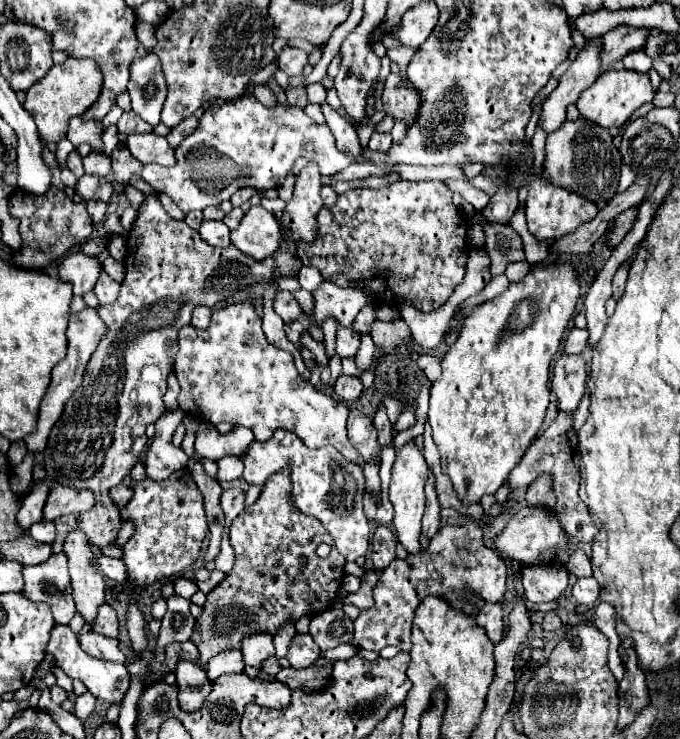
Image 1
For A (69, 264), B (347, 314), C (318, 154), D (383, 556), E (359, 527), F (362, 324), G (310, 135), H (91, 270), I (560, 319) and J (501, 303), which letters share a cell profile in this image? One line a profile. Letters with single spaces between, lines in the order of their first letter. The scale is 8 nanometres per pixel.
A H
B
C G
D
E
F
I J

